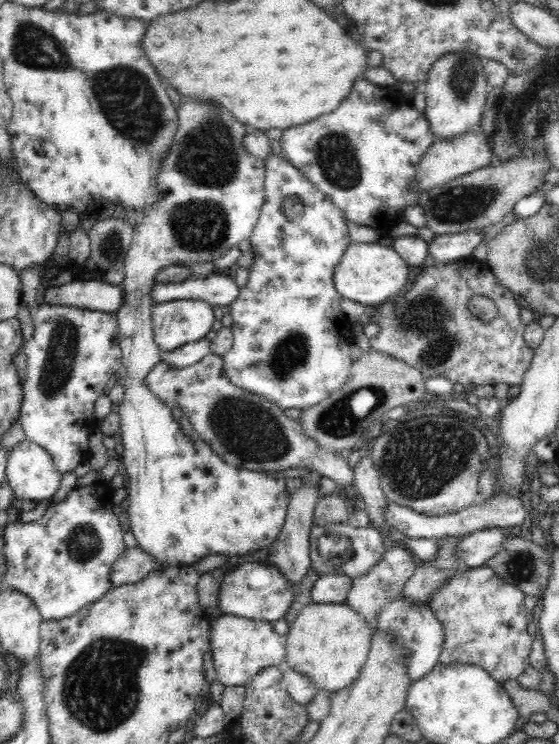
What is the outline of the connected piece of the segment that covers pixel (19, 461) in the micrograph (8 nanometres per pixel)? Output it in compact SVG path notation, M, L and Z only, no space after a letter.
M24 438L7 454L5 478L20 500L52 499L60 486L61 474L48 451Z

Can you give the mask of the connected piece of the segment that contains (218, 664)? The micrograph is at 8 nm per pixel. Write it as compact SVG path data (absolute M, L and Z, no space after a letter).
M220 614L207 620L209 624L209 649L216 669L217 681L224 687L243 687L260 670L277 665L285 658L285 646L270 622L259 622L248 618L237 618Z

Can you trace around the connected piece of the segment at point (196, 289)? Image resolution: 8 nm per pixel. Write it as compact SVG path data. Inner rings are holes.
M214 273L208 278L191 278L176 284L155 284L151 295L155 304L172 300L202 300L210 306L229 306L239 295L235 280Z

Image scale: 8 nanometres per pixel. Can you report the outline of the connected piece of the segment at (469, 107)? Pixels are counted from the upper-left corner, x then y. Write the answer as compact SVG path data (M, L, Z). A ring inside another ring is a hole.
M450 53L431 66L426 81L426 106L423 113L435 141L450 142L479 130L486 94L490 89L483 63L472 53Z

